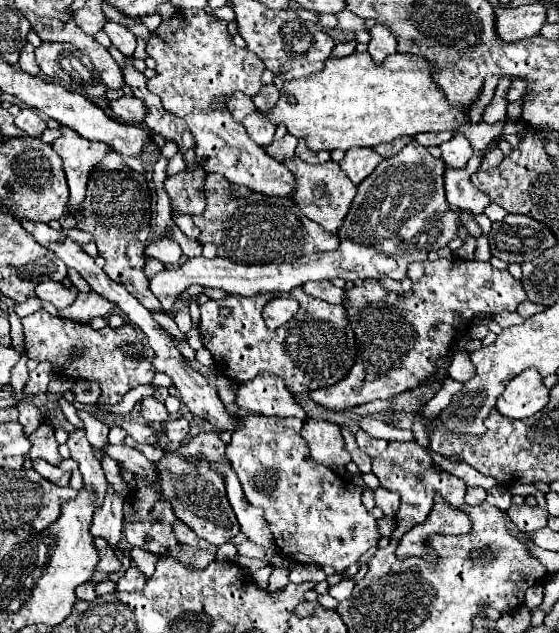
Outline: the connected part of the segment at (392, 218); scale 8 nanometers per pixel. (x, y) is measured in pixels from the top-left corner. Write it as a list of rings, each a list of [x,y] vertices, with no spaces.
[[[417,140],[409,142],[399,154],[395,154],[389,160],[383,160],[371,176],[367,176],[357,186],[357,196],[353,200],[353,208],[349,210],[345,224],[339,228],[339,248],[333,252],[321,252],[317,260],[303,260],[297,258],[295,262],[283,262],[283,264],[259,264],[259,266],[247,266],[247,264],[235,264],[231,260],[223,258],[189,258],[181,266],[167,266],[165,270],[157,272],[149,278],[149,290],[159,298],[163,310],[167,312],[173,308],[177,296],[185,292],[191,284],[201,284],[205,288],[221,288],[229,294],[241,294],[241,296],[253,296],[257,292],[291,292],[295,286],[303,286],[307,280],[333,280],[343,278],[345,282],[353,282],[357,278],[395,278],[403,280],[407,276],[407,268],[413,262],[427,260],[429,252],[437,252],[439,248],[447,246],[453,238],[457,238],[459,232],[459,214],[453,212],[445,200],[443,190],[443,172],[445,162],[441,158],[433,158],[427,148],[417,144]]]

